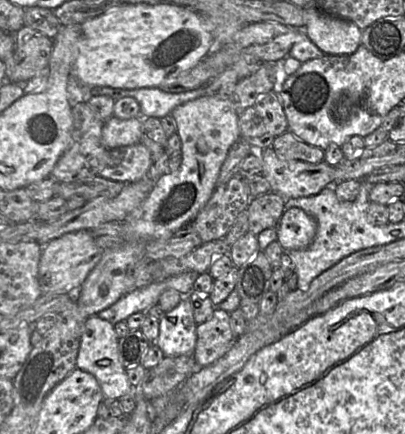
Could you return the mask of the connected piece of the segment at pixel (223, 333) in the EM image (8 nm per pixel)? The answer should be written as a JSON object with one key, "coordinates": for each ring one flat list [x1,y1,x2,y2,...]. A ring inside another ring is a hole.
{"coordinates":[[217,307,206,322,198,324,196,334,197,340,193,357,197,367,209,366,225,356,236,339,231,329,230,313]]}

